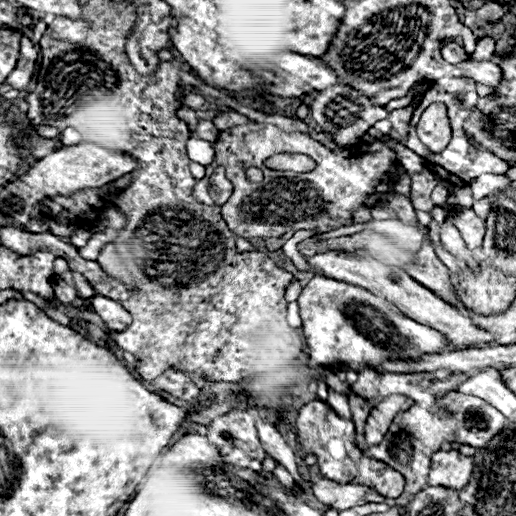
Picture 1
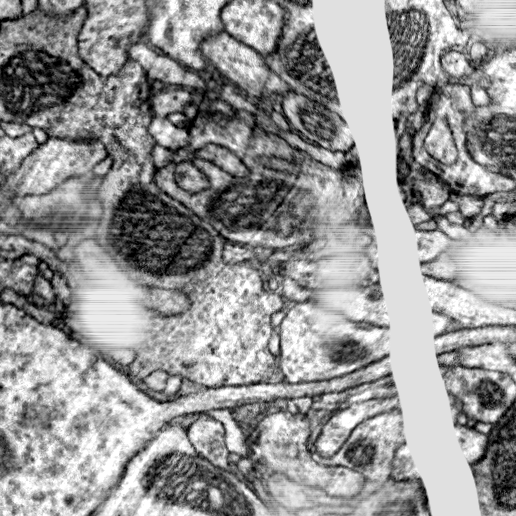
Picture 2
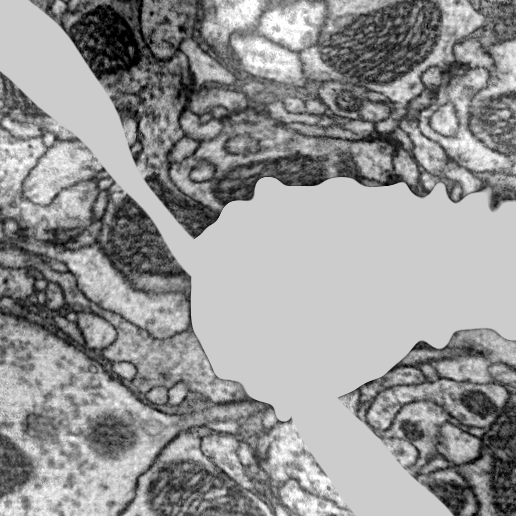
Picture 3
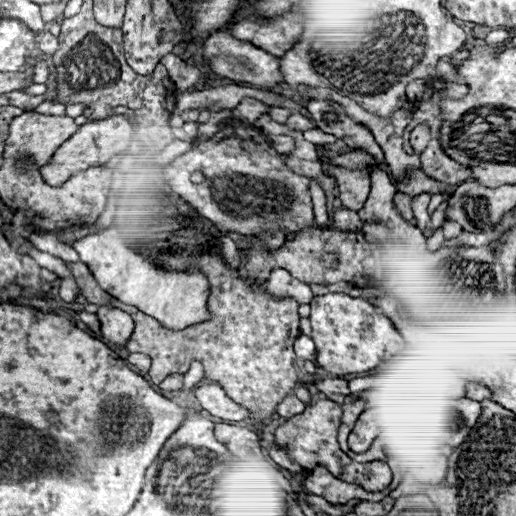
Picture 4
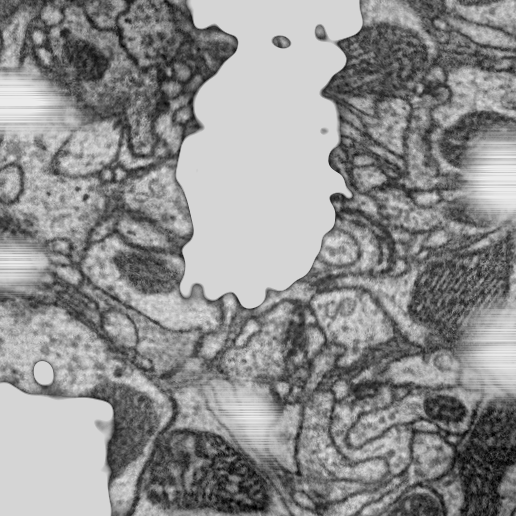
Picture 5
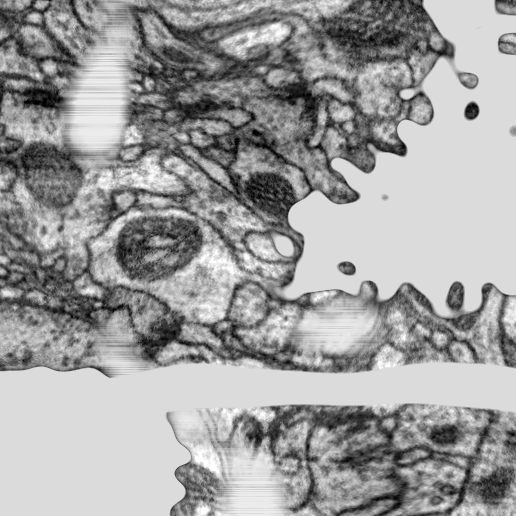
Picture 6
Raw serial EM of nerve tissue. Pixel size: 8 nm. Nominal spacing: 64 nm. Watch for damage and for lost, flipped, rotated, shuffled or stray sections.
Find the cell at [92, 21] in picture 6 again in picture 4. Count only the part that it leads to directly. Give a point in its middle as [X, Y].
[110, 4]

